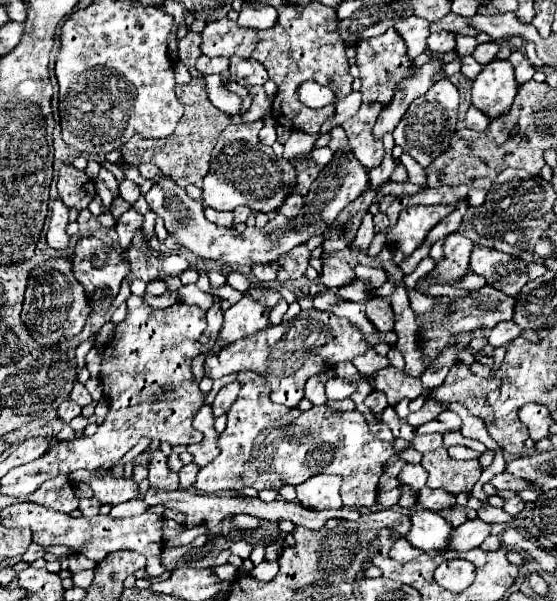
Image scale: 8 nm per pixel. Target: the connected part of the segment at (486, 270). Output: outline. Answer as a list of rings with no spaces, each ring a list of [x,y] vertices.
[[[479,245],[471,253],[471,271],[485,277],[491,287],[509,297],[515,297],[527,283],[527,263],[523,259]]]

